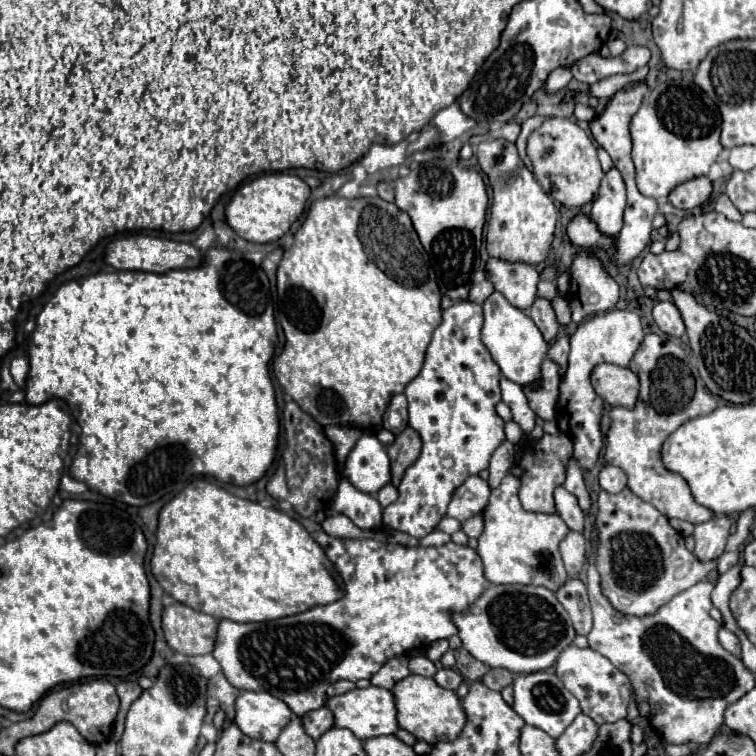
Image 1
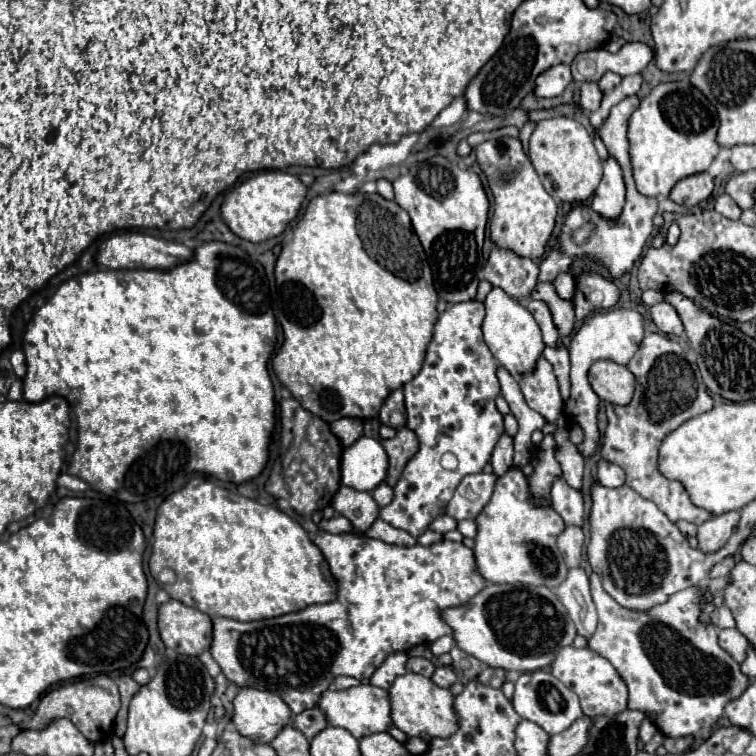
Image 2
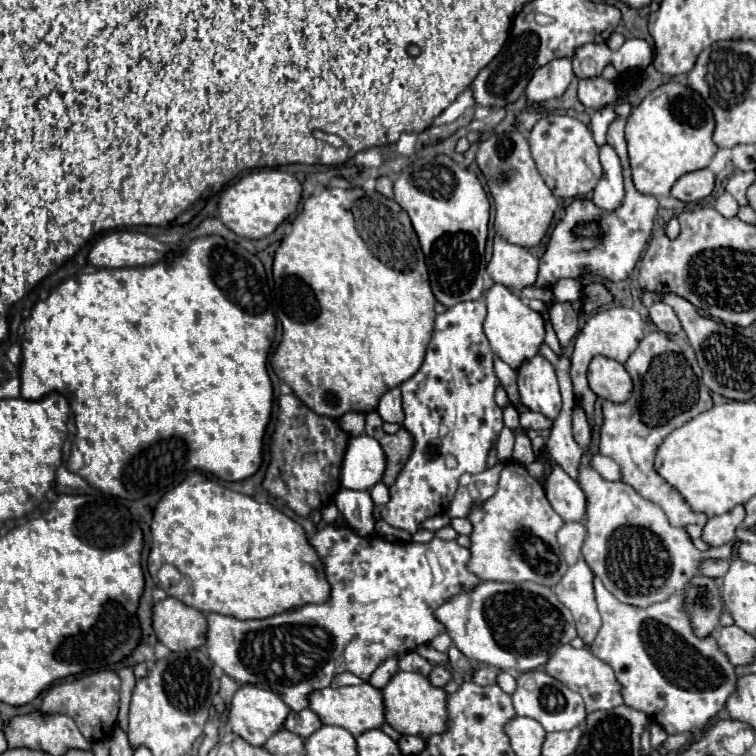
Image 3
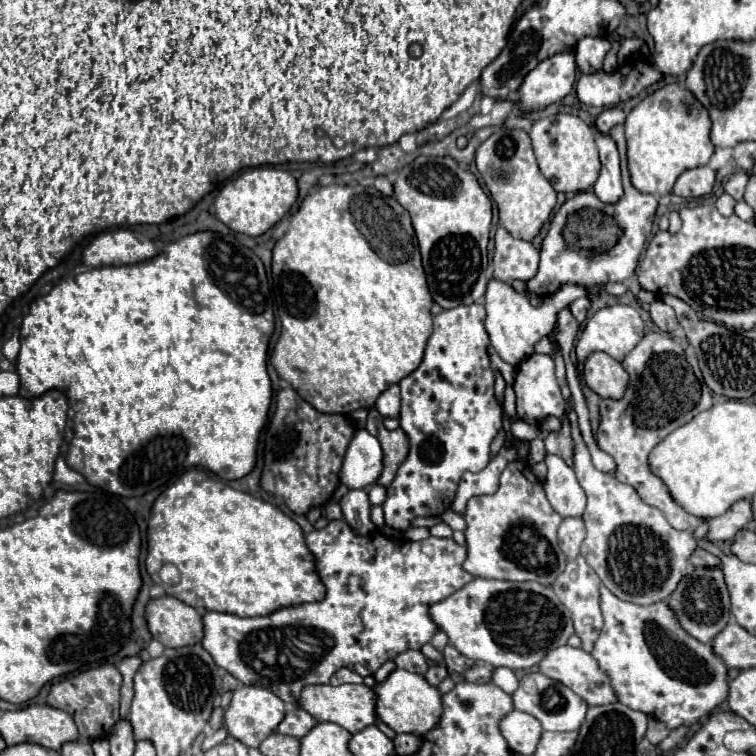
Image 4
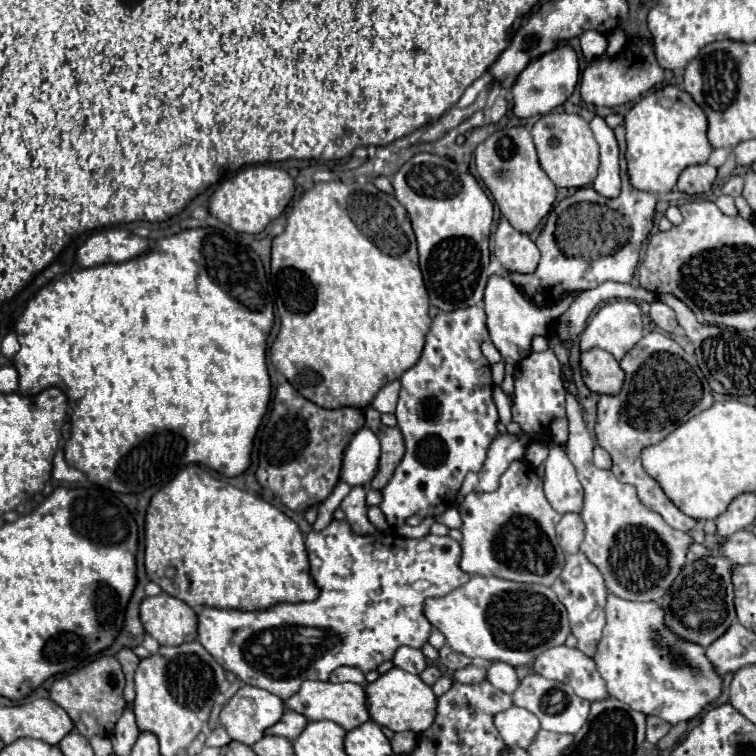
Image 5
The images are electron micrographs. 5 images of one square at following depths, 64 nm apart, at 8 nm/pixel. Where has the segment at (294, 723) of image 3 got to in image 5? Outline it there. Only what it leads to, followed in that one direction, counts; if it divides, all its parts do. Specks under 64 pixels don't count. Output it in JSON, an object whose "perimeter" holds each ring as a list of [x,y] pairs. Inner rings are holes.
{"perimeter":[[[286,710],[284,716],[280,718],[280,722],[268,728],[268,736],[278,734],[278,736],[284,736],[284,738],[288,738],[288,740],[294,740],[294,738],[304,730],[304,724],[306,724],[306,722],[308,722],[308,720],[306,720],[304,716],[300,716],[298,712]]]}

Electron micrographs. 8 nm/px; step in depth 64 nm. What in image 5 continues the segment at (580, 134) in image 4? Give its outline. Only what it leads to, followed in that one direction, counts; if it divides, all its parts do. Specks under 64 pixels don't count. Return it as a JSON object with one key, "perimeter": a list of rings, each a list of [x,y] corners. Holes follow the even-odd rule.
{"perimeter":[[[566,112],[546,114],[532,126],[532,138],[542,170],[558,188],[582,188],[592,184],[598,172],[598,144],[582,116]]]}

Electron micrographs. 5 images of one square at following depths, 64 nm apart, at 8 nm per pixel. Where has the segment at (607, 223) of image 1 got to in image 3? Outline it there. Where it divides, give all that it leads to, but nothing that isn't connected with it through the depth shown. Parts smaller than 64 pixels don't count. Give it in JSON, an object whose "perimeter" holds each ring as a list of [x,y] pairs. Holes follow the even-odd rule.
{"perimeter":[[[610,144],[600,146],[599,157],[604,168],[600,182],[592,192],[592,202],[600,208],[618,208],[624,200],[624,186],[622,186],[622,168],[620,158]]]}

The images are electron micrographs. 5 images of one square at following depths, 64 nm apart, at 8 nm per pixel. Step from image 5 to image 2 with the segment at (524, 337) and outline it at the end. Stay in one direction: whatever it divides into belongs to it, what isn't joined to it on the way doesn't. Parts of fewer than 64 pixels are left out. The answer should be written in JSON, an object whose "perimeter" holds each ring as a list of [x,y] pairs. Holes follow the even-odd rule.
{"perimeter":[[[560,274],[560,280],[556,280],[556,292],[562,298],[572,300],[574,298],[574,290],[576,290],[576,280],[570,274]],[[492,288],[492,292],[486,296],[486,318],[482,324],[484,340],[490,348],[490,352],[498,358],[498,362],[508,368],[512,374],[524,374],[530,372],[538,360],[538,356],[544,350],[542,332],[534,316],[512,296],[508,296],[502,288]]]}

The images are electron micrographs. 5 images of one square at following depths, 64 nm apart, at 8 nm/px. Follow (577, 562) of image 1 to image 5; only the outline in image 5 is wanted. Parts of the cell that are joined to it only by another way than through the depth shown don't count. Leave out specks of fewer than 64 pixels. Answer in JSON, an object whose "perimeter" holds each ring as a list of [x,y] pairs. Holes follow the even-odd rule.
{"perimeter":[[[564,514],[562,520],[556,526],[558,532],[558,540],[560,540],[560,548],[564,552],[576,552],[582,538],[584,538],[584,526],[580,524],[580,516],[578,514]]]}

